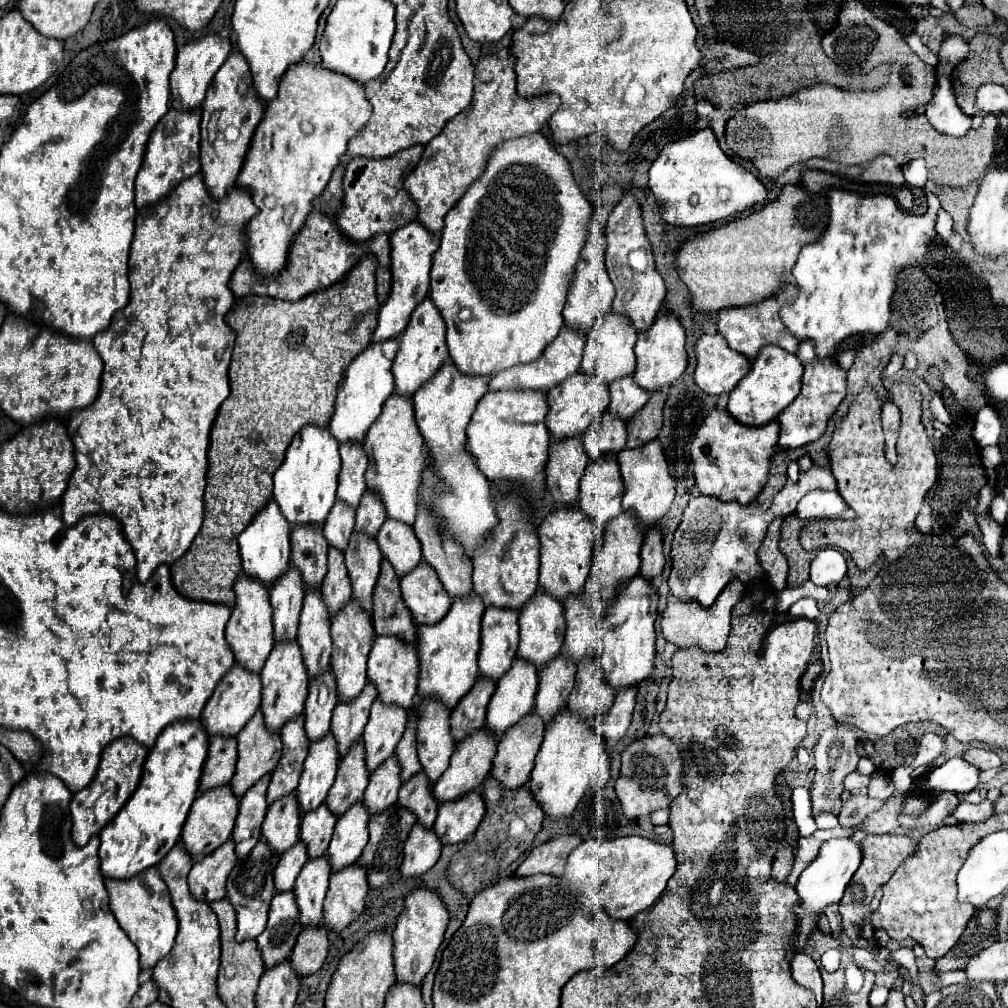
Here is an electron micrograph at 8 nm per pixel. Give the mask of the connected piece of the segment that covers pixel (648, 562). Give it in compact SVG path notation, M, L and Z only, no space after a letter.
M651 527L645 533L645 541L641 547L639 575L647 581L653 581L655 577L661 575L663 565L665 565L665 557L663 557L663 549L661 549L661 531L659 531L659 527Z

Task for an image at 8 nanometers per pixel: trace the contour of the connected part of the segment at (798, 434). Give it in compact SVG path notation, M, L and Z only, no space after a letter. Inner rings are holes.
M807 339L803 343L799 343L797 349L797 357L801 359L805 373L801 379L801 393L797 395L797 399L783 409L783 413L779 415L779 425L781 425L781 433L779 433L779 445L785 449L795 449L795 447L803 447L807 443L817 441L827 427L829 417L833 415L833 411L837 409L837 405L843 401L845 393L847 393L847 369L843 369L835 359L827 357L827 359L819 359L815 355L815 347L813 343Z

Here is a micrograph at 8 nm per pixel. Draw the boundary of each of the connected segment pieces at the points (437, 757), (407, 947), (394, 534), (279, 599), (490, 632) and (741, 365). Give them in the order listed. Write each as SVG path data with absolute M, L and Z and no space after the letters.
M419 701L419 761L429 783L435 783L449 767L455 741L449 735L449 715L435 701Z
M417 889L405 897L405 909L399 915L397 925L393 929L393 965L397 983L411 983L415 987L423 985L423 979L429 973L437 949L443 941L445 929L447 929L447 911L433 891Z
M387 519L375 539L383 559L387 559L393 565L399 579L409 571L413 571L413 567L417 567L423 559L421 543L411 525L399 523L395 519Z
M293 567L283 575L271 589L271 607L273 607L273 627L275 627L275 639L277 643L283 641L295 641L297 629L299 629L299 615L303 607L303 581L299 577L299 571L293 571Z
M487 607L481 621L481 649L479 649L479 677L499 681L515 659L519 641L519 613L499 611Z
M719 333L701 335L695 345L695 355L695 383L709 395L731 393L751 369L751 361L745 355L731 351Z

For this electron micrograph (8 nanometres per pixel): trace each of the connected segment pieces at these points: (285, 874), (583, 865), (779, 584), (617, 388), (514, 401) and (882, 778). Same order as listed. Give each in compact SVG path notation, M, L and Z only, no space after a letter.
M295 843L291 847L291 851L283 853L283 857L279 859L277 867L275 867L275 889L279 893L285 893L285 891L293 891L293 885L295 885L295 879L299 875L299 871L303 869L303 865L307 863L307 849L303 847L303 843Z
M621 837L613 841L589 839L571 851L565 875L609 917L629 921L639 911L651 907L665 891L667 881L675 873L675 855L671 847L663 847L645 837Z
M763 547L757 551L761 567L767 571L773 587L783 591L787 587L787 559L781 553L763 553Z
M633 377L627 379L619 379L615 383L609 385L609 393L611 393L611 403L609 403L609 413L623 419L625 423L631 421L631 417L635 417L635 413L647 403L649 395L647 391L643 391L641 387L635 385Z
M495 391L479 399L467 427L467 447L477 459L481 473L493 483L507 481L515 487L517 497L525 501L523 507L535 529L539 529L543 519L551 513L551 507L545 503L545 465L549 459L545 415L547 401L541 391Z
M875 771L869 779L869 785L867 785L867 793L869 797L873 799L879 799L879 801L887 801L895 795L895 785L891 781L891 775L885 773L885 771Z

